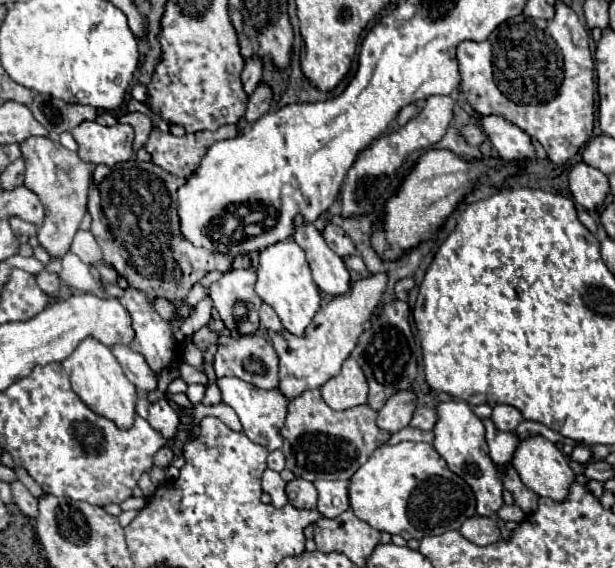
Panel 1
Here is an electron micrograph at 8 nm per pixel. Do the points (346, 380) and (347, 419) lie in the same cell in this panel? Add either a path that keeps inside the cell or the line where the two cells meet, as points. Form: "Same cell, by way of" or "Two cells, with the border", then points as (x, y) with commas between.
Two cells, with the border (320, 389), (324, 402), (330, 408), (337, 411), (349, 410), (354, 408), (354, 406), (361, 406), (367, 403)

